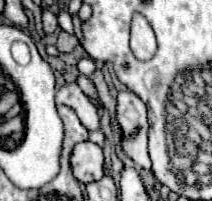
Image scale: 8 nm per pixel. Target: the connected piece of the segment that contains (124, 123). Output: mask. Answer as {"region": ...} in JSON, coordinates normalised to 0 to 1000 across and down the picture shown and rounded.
{"region":[[[608,448],[561,458],[542,597],[571,647],[571,736],[599,786],[618,786],[656,836],[712,846],[712,786],[693,746],[703,597],[684,517]]]}

